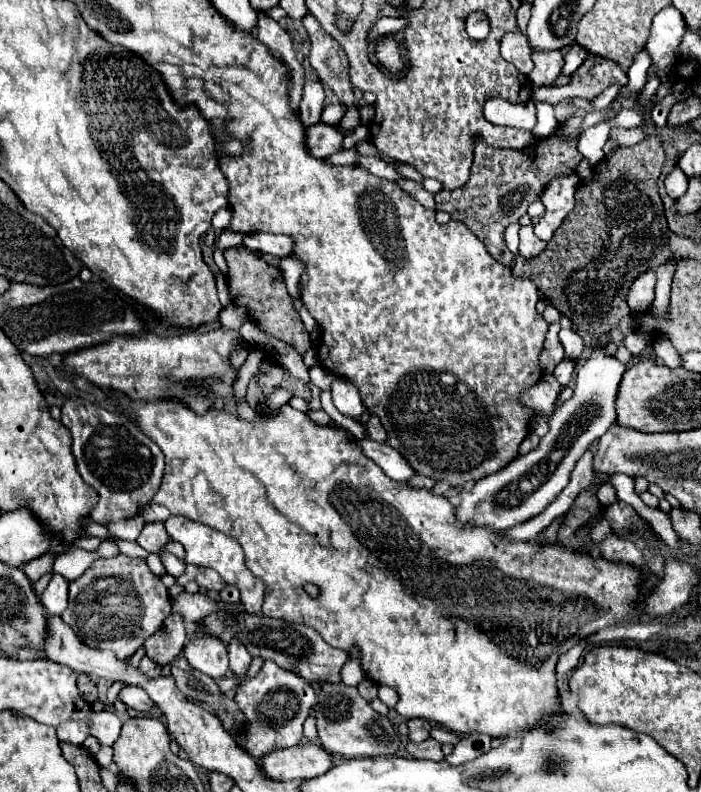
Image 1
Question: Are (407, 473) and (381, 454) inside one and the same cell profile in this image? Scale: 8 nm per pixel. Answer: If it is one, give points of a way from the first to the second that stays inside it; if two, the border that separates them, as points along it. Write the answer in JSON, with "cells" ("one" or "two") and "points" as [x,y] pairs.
{"cells":"one","points":[[391,465]]}

